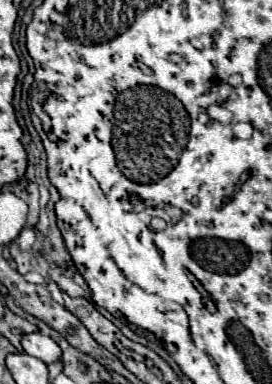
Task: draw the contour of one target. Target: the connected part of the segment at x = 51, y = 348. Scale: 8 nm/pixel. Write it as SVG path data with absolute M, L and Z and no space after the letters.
M39 331L23 335L21 345L27 355L33 355L33 357L41 359L43 363L53 363L53 361L61 359L61 347L51 337L41 335Z

